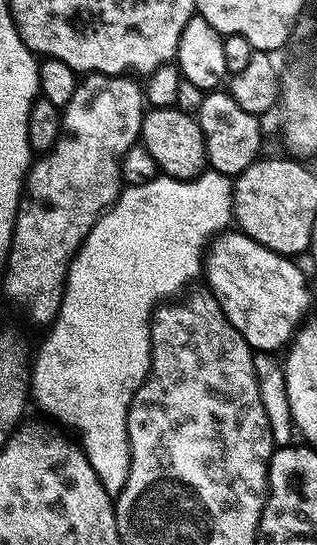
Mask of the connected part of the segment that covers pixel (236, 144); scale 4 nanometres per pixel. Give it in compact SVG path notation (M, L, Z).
M210 90L203 95L196 113L200 130L206 143L206 163L215 172L228 177L238 176L255 160L259 159L262 148L262 123L259 117L240 110L229 91Z

